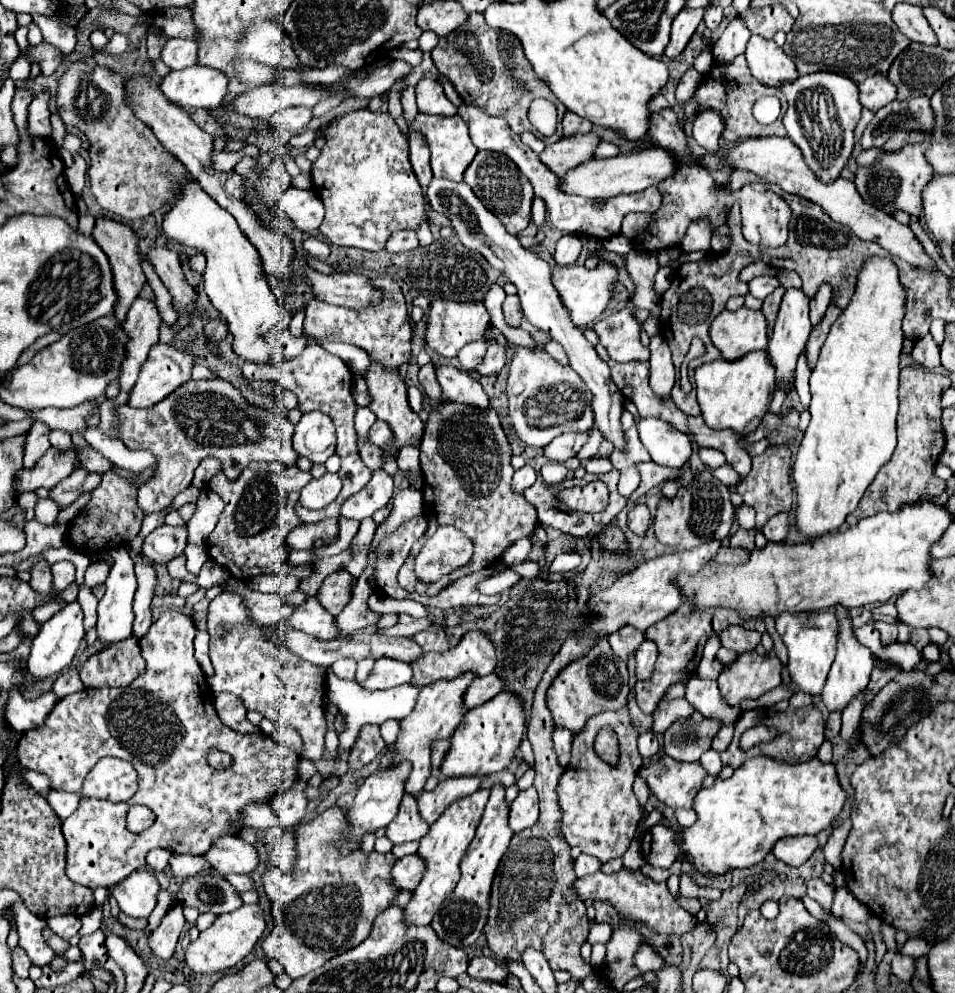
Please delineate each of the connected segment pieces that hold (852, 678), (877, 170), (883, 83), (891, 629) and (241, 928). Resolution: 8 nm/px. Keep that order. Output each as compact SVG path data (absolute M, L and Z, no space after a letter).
M834 608L836 610L836 616L838 616L838 622L840 622L840 636L838 636L838 654L836 654L836 660L830 668L830 676L824 685L821 692L821 699L824 706L830 710L830 712L842 712L852 700L854 696L858 696L866 686L868 686L868 680L870 680L870 672L874 668L874 656L872 652L862 646L854 634L852 634L852 624L850 624L850 614L846 608Z
M926 142L906 144L898 152L882 152L878 162L872 166L860 166L854 174L854 186L862 200L890 216L898 210L918 216L922 212L922 188L926 186L926 180L930 180L930 174L934 174L934 168L930 168L924 158L926 146Z
M870 76L862 84L858 84L860 104L872 112L878 112L884 104L896 98L896 88L888 84L886 76Z
M876 620L874 626L880 632L880 638L882 638L884 644L892 644L896 640L896 636L898 636L898 626L896 624L884 624L884 622Z
M258 904L252 906L240 906L234 912L228 914L220 914L210 928L202 930L200 936L188 944L186 954L184 954L184 962L190 970L198 972L198 974L216 974L216 972L224 972L226 968L232 968L234 964L238 964L244 956L248 956L254 948L254 944L258 942L258 938L262 936L266 928L264 916L262 916L262 908Z

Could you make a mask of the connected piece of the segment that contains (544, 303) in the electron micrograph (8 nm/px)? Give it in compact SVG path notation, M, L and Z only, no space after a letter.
M432 178L428 184L428 190L426 190L426 198L436 212L450 218L452 228L456 230L460 242L468 250L480 252L494 268L504 270L504 276L512 284L516 284L526 320L532 326L536 326L538 330L548 332L556 342L560 342L564 346L564 350L570 358L570 366L582 378L586 388L592 392L594 428L598 428L602 432L604 440L610 440L614 448L624 450L626 438L624 438L624 430L620 424L620 416L624 410L624 396L622 396L622 392L618 392L616 384L612 382L608 364L596 354L594 346L584 338L582 330L574 328L574 324L570 324L570 318L566 316L566 308L562 308L562 302L558 300L558 292L554 292L554 288L550 288L552 270L550 270L548 262L544 262L536 252L522 248L518 238L506 232L504 224L492 212L488 212L484 208L484 204L474 196L474 192L470 192L470 188L466 188L464 182Z

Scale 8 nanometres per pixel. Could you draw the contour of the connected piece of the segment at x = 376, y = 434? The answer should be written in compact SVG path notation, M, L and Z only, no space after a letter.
M376 420L376 422L374 422L374 428L370 428L370 440L372 440L372 444L376 444L376 446L388 444L388 442L390 442L390 426L384 424L382 420Z

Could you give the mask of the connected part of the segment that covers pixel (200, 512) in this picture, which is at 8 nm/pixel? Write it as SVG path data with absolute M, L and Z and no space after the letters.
M202 490L200 498L198 498L198 508L192 516L192 520L188 522L188 542L190 544L204 544L208 534L214 530L218 516L224 510L224 502L220 500L220 496L212 490Z

